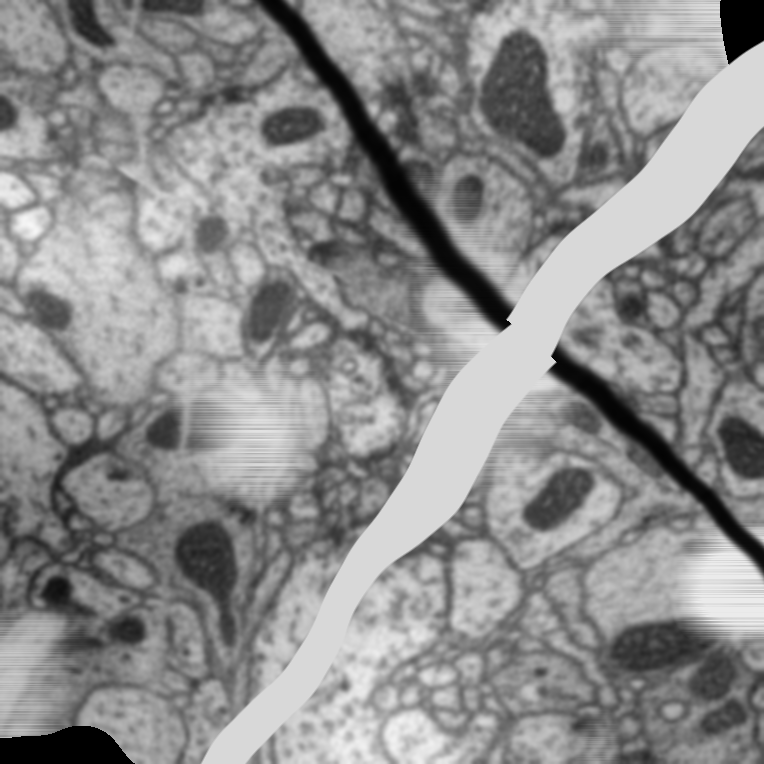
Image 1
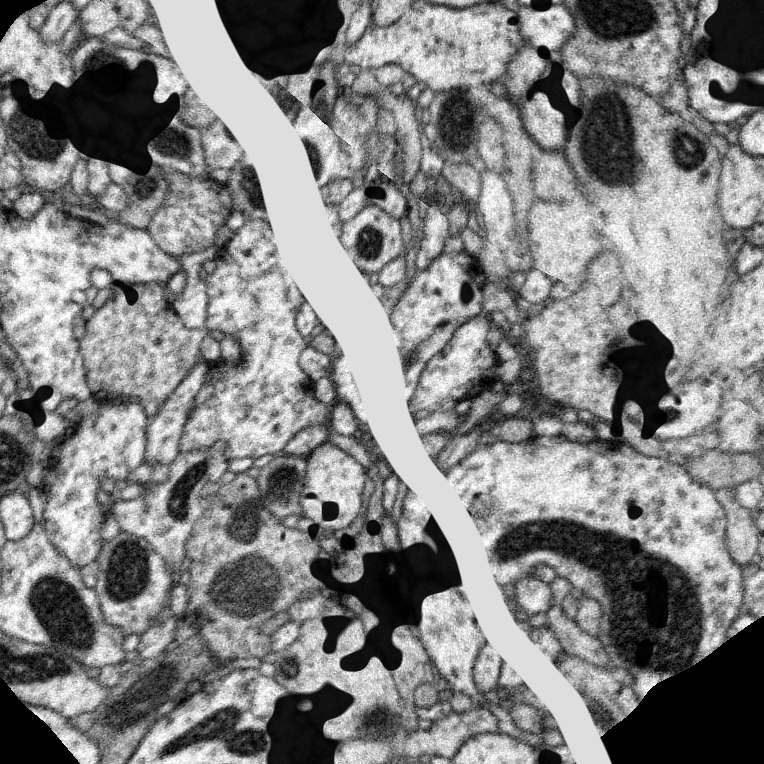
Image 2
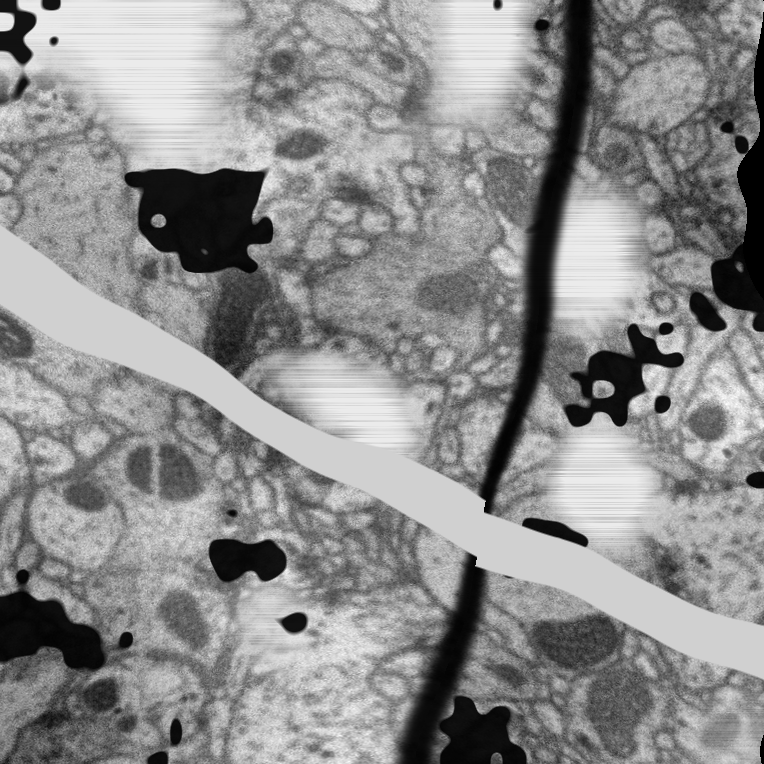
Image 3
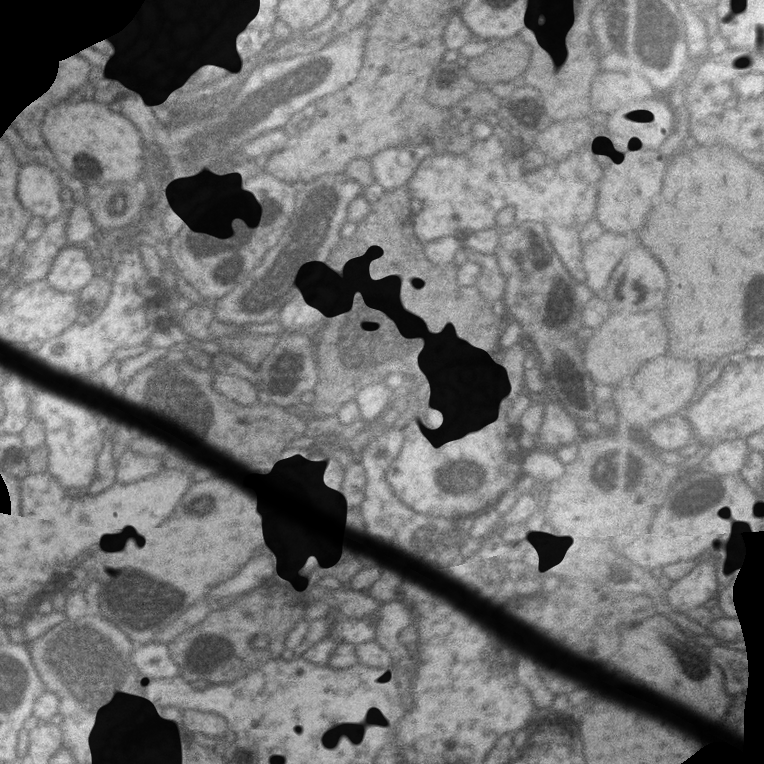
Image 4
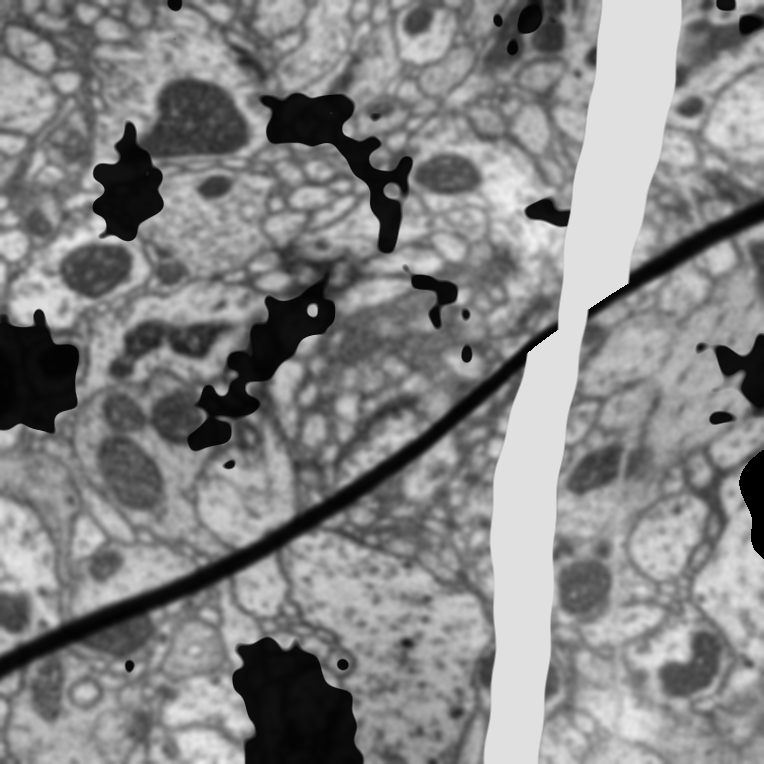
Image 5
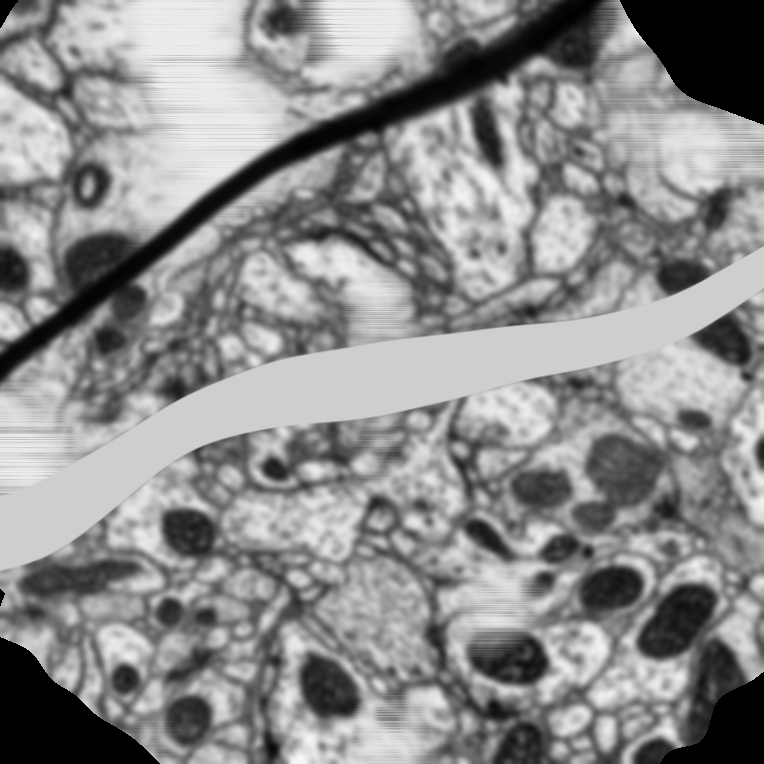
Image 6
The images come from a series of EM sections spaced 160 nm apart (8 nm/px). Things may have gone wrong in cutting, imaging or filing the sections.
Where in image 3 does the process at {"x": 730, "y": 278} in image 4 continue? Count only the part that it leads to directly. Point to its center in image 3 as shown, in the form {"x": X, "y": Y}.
{"x": 66, "y": 262}

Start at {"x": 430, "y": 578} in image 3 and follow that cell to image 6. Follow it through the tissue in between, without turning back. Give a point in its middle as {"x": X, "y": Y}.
{"x": 565, "y": 232}

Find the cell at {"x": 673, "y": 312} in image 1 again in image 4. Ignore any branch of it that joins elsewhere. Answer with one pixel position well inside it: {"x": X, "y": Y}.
{"x": 70, "y": 271}

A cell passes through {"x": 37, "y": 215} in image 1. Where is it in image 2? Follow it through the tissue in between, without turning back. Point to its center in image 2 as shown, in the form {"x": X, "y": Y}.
{"x": 544, "y": 27}

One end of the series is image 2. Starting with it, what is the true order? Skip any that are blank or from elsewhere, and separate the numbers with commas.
2, 6, 5, 1, 3, 4

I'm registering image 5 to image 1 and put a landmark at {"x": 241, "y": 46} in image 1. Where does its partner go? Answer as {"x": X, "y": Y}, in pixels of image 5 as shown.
{"x": 486, "y": 94}

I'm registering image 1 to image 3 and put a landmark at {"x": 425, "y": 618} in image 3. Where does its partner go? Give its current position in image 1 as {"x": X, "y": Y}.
{"x": 422, "y": 619}

